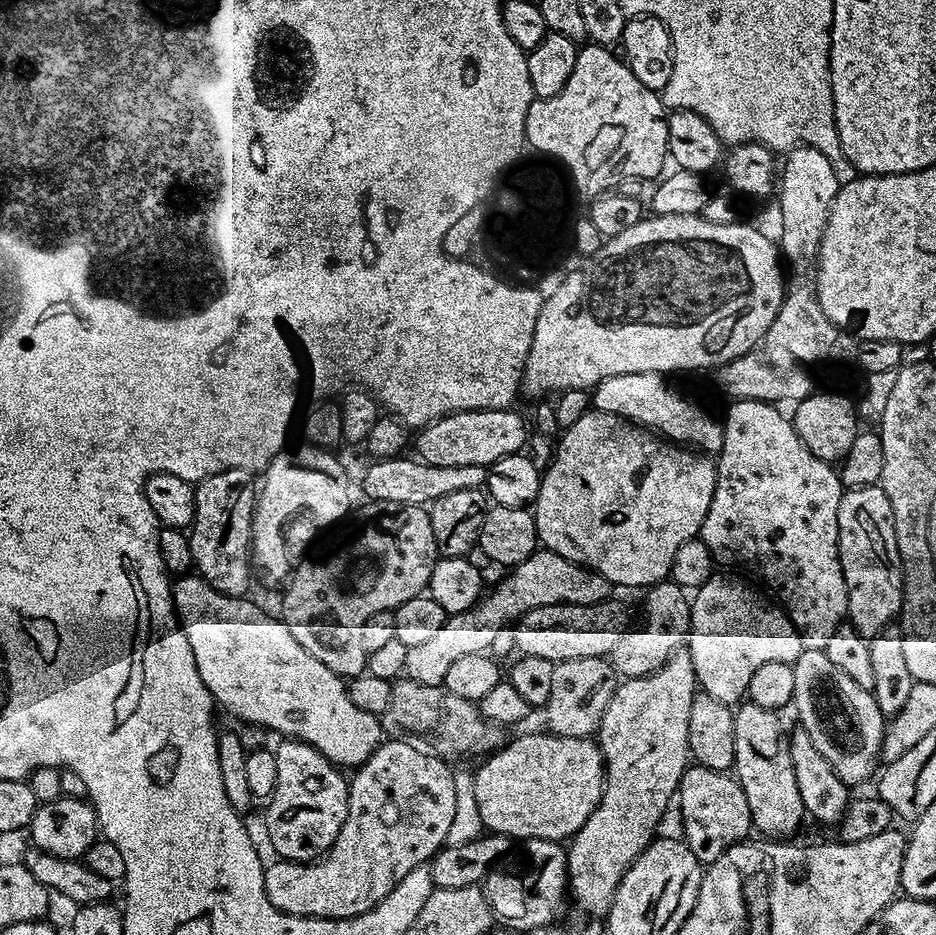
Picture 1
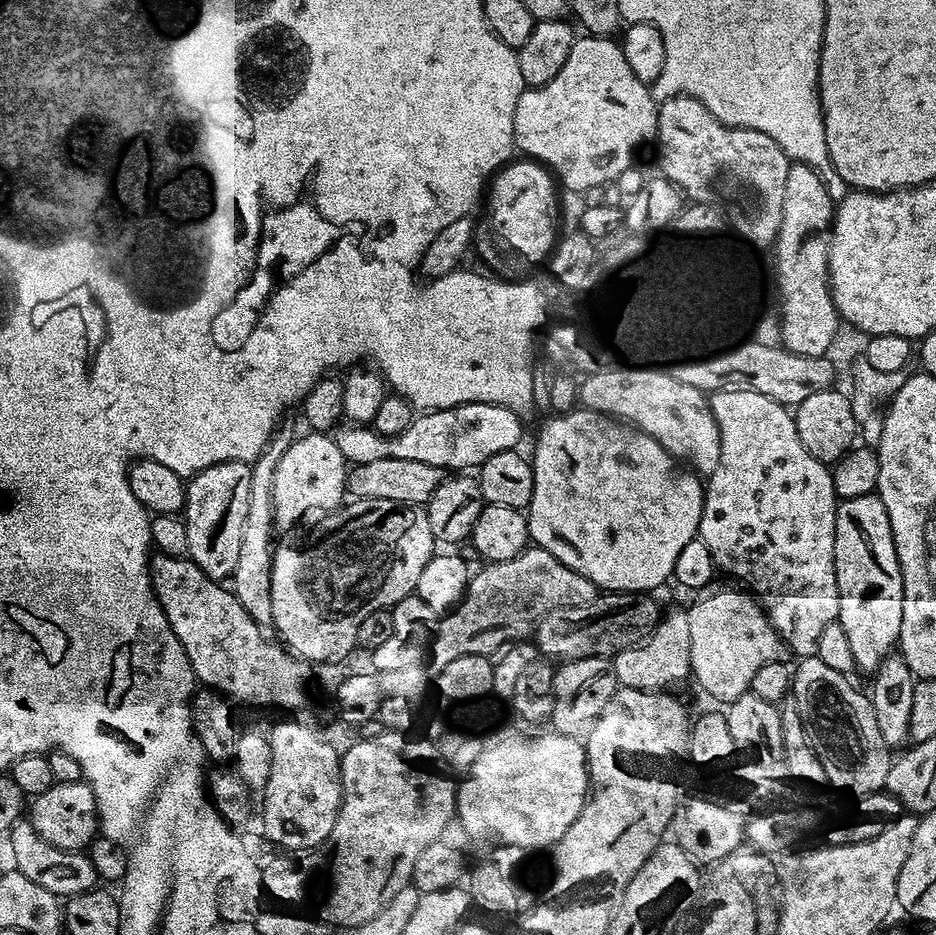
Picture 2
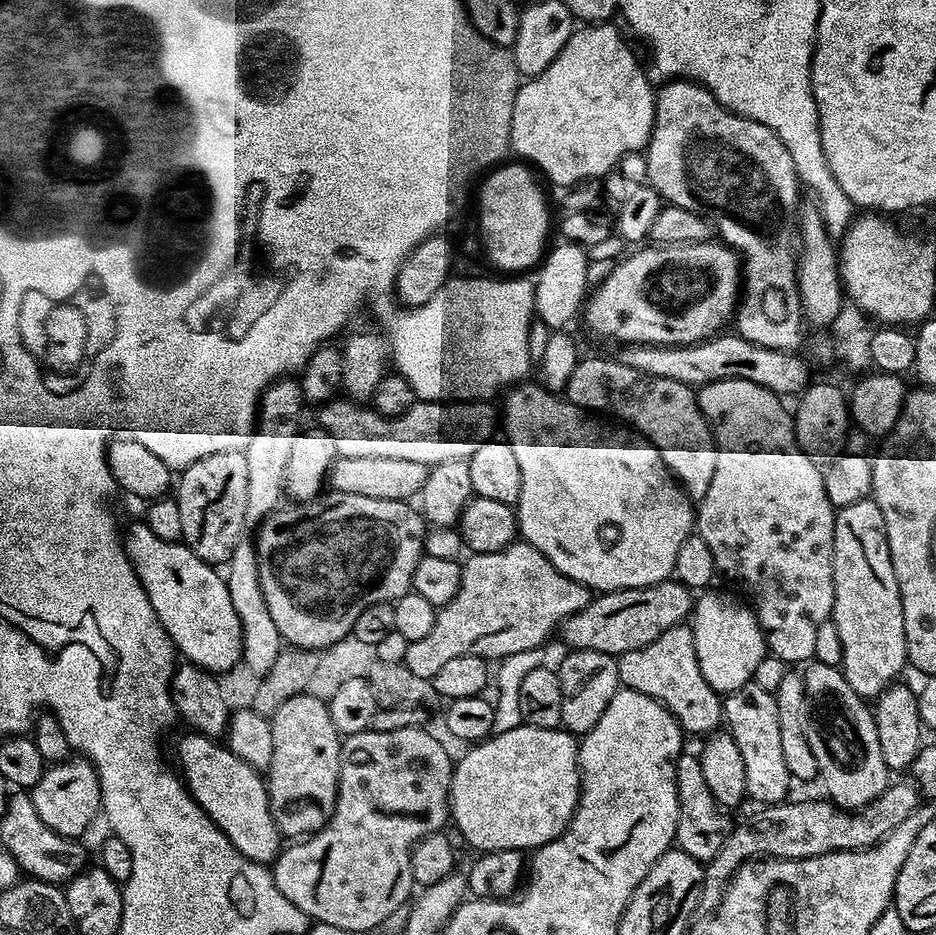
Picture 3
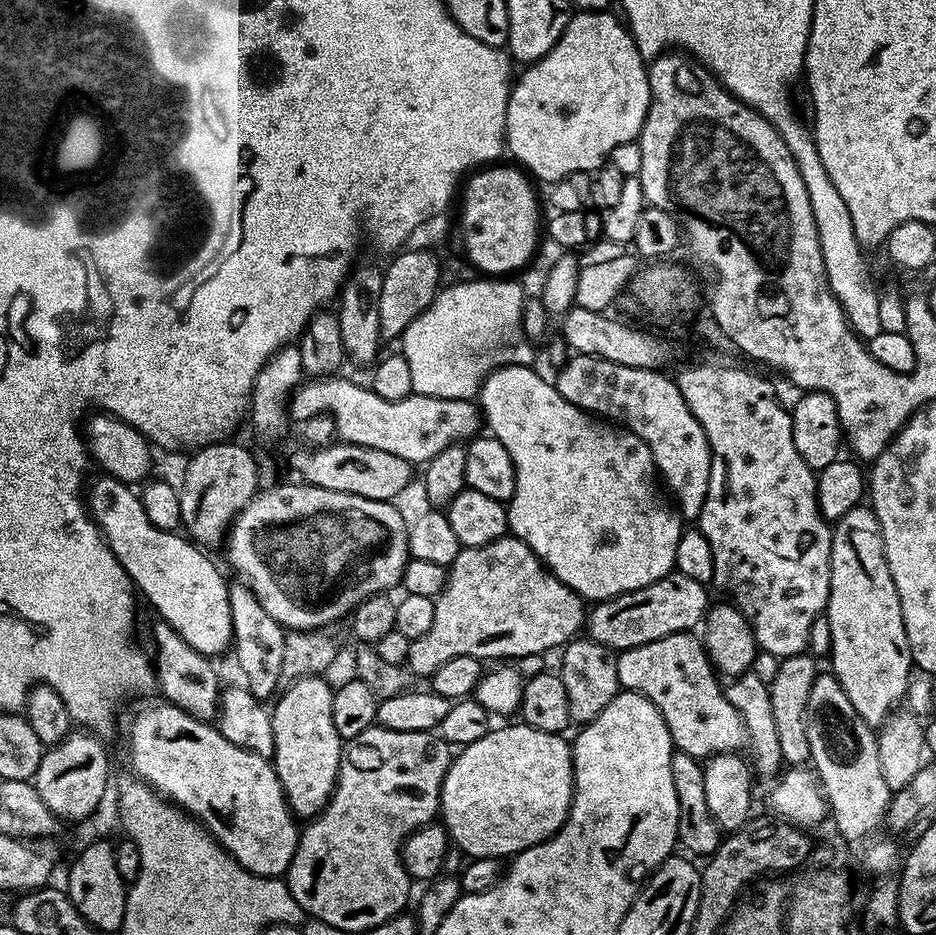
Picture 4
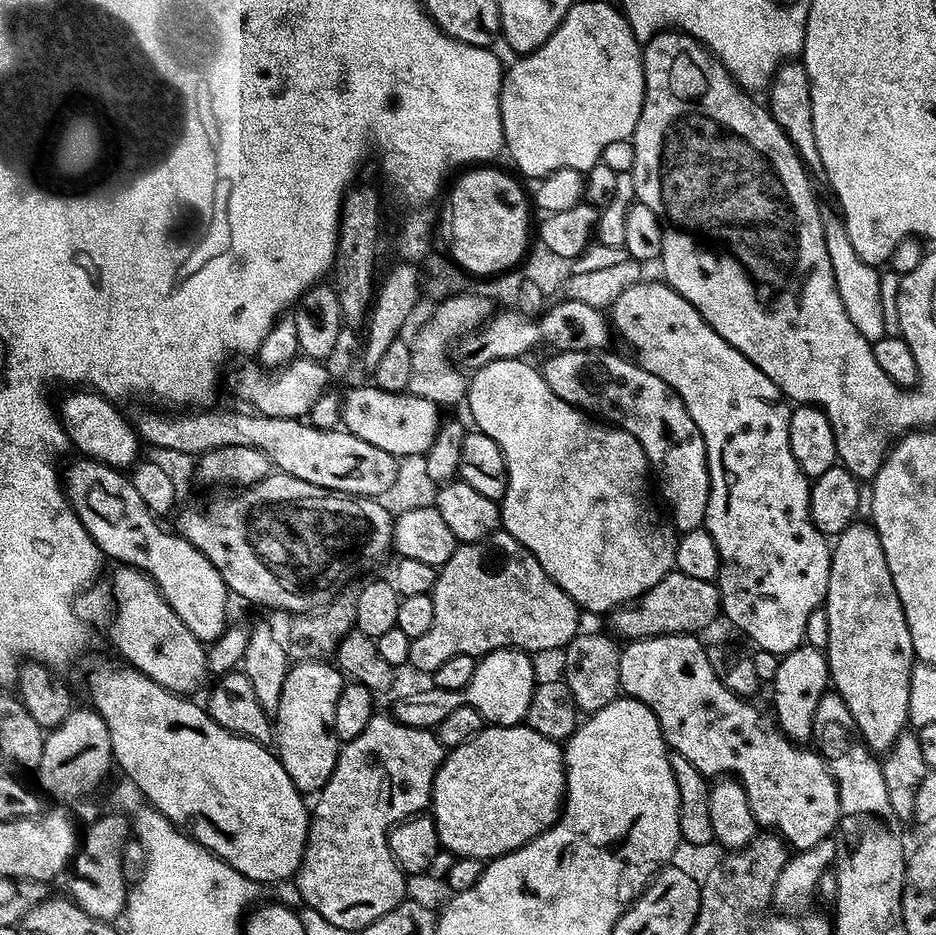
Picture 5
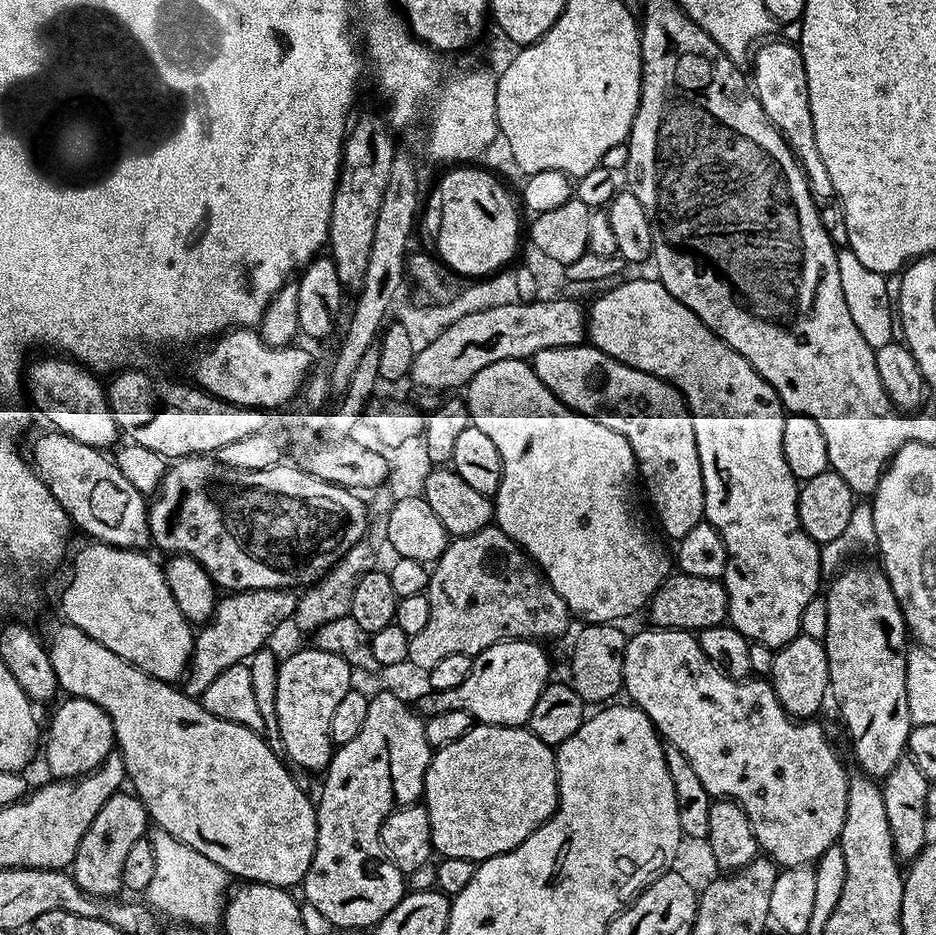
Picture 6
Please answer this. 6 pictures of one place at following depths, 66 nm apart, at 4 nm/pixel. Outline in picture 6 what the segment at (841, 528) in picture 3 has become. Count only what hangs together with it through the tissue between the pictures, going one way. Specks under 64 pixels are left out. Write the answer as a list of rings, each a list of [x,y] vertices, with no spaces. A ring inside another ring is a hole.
[[[849,563],[826,588],[830,622],[824,635],[828,686],[852,739],[861,773],[883,778],[905,755],[913,722],[908,713],[906,666],[910,633],[883,567]]]

